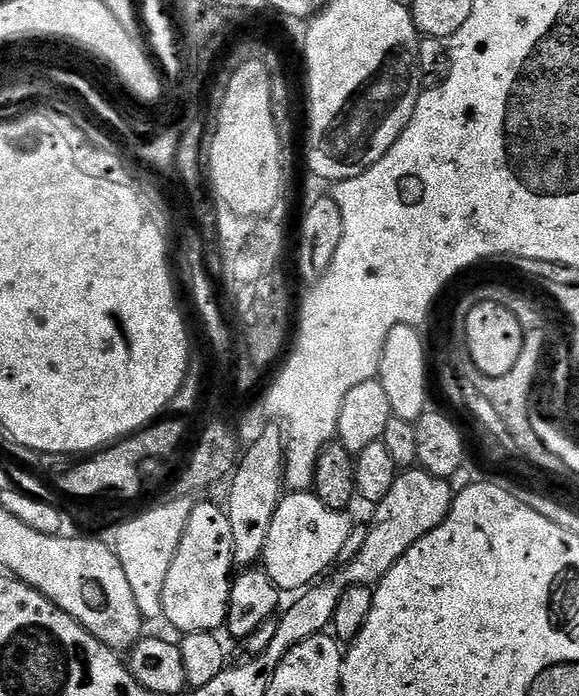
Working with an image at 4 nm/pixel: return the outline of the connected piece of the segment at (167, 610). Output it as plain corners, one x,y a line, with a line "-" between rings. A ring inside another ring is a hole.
200,504
185,515
184,527
180,529
176,548
168,560
168,569
160,584
159,615
164,616
170,627
177,628
177,633
215,633
224,627
230,575
226,572
226,532
221,520
221,509
212,504

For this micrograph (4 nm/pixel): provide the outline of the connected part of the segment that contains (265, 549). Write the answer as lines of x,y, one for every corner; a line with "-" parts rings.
292,490
289,493
272,511
258,560
261,565
264,563
262,571
269,583
281,593
296,594
315,585
328,566
340,558
354,525
350,517
343,516
343,511
334,511
320,504
311,491

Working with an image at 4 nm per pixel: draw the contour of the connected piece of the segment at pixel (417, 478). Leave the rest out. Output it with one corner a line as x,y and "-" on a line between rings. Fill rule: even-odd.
404,470
393,479
390,490
375,505
376,513
372,516
368,528
363,529
364,541
352,560
343,565
340,576
348,586
375,586
390,570
390,566
406,552
414,542
421,540
430,530
434,530
444,520
448,507
452,505
453,493
443,479
430,475
423,470

